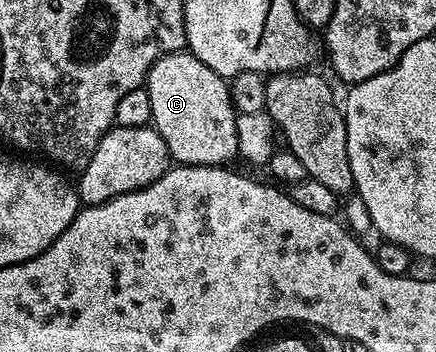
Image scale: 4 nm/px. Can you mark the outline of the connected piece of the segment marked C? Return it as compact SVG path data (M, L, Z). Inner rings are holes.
M185 49L171 51L154 61L148 70L146 86L150 93L150 113L152 114L151 126L166 141L169 156L177 164L186 167L219 167L231 164L231 159L237 158L236 150L236 117L237 110L232 106L232 92L230 83L225 76L214 73L210 65L202 65L198 57Z

